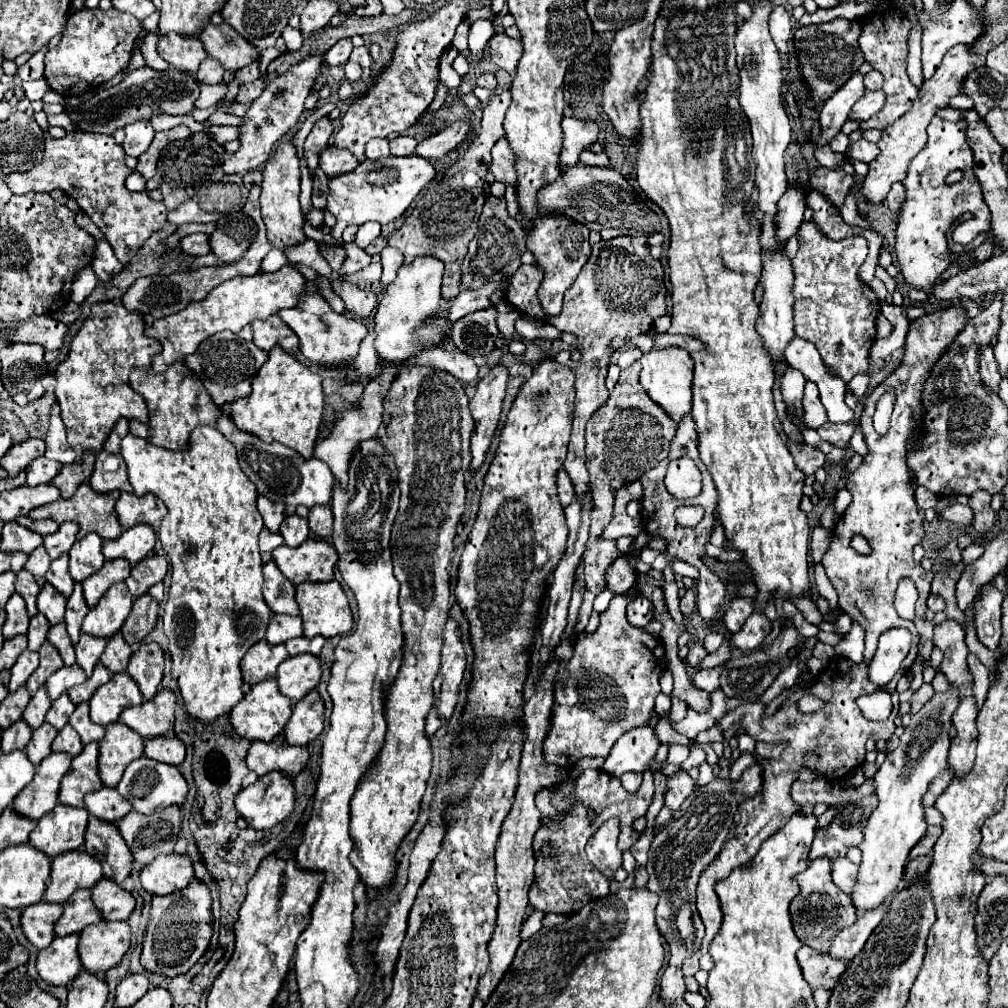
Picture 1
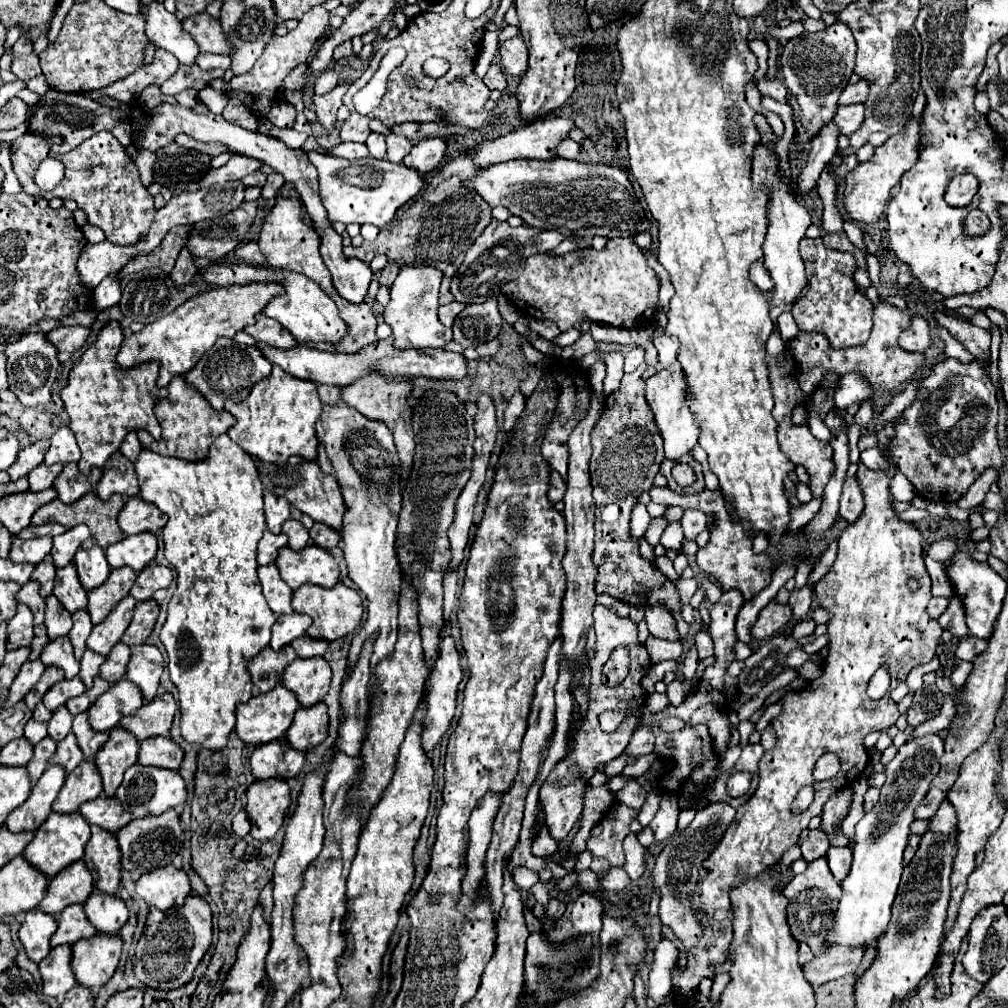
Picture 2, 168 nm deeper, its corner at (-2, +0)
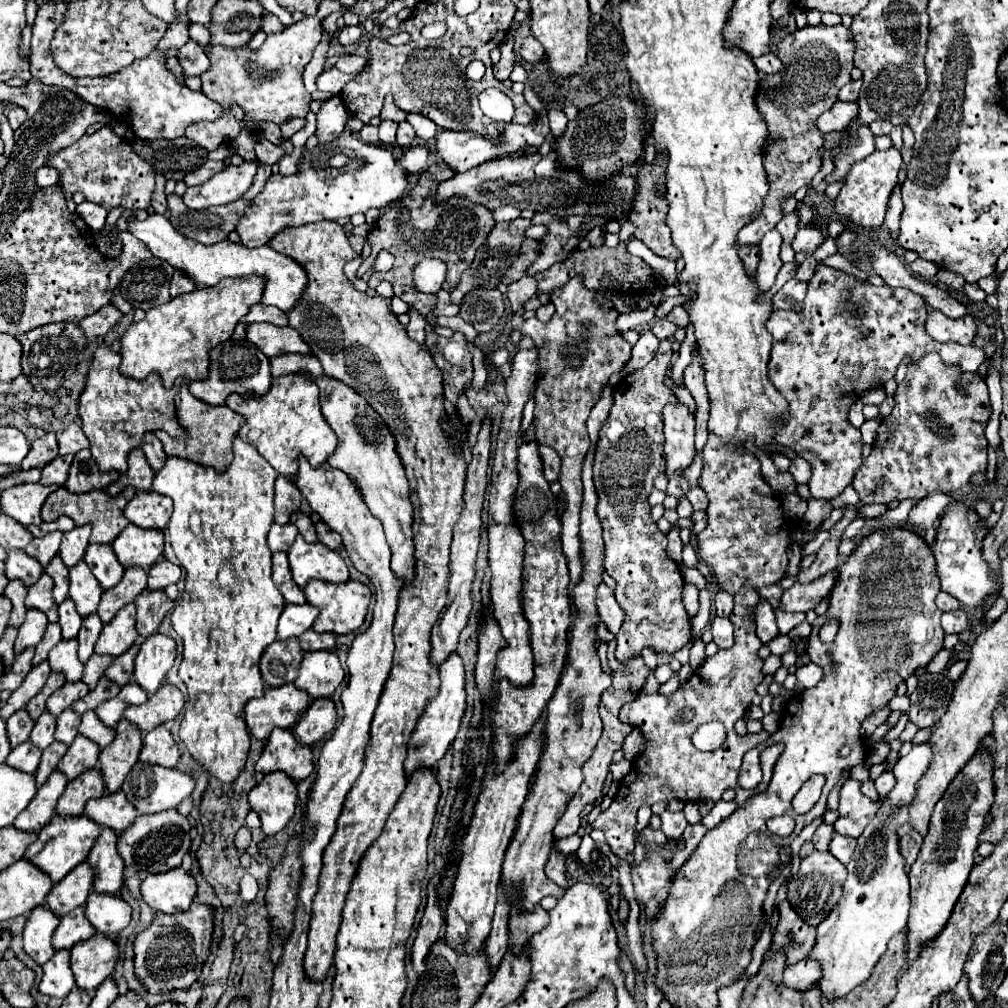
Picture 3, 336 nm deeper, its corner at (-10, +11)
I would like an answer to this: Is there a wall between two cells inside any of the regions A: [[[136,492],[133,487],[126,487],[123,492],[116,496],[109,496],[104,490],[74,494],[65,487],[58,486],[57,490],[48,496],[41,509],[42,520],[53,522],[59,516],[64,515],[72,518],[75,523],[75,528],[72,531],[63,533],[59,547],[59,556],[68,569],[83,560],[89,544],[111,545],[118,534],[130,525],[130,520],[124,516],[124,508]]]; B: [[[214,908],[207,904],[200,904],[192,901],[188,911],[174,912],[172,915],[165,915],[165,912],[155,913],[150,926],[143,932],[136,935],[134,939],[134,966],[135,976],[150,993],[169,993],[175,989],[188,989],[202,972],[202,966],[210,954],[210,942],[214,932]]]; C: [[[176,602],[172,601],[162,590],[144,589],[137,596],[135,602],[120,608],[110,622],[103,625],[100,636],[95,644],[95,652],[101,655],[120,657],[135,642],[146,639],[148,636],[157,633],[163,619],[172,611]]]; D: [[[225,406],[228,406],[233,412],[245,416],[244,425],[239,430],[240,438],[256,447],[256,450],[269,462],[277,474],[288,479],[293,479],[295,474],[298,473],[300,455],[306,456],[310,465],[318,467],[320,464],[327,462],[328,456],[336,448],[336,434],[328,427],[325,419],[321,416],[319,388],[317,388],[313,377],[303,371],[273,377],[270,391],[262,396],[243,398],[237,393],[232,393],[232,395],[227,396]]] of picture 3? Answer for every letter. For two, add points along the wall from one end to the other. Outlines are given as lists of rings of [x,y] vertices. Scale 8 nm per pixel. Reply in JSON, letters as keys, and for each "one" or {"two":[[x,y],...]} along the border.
{"A":{"two":[[75,526],[84,523],[90,525],[89,543]]},"B":"one","C":{"two":[[133,602],[135,607],[134,626],[140,639]]},"D":"one"}

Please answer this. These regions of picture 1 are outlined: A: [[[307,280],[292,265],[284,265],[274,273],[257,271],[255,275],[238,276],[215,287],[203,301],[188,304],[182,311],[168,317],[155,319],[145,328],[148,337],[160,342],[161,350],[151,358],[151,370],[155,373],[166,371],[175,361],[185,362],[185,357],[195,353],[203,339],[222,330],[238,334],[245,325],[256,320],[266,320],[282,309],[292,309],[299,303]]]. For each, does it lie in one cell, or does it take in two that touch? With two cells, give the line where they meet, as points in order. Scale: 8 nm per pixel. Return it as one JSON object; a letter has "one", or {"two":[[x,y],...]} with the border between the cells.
{"A":"one"}

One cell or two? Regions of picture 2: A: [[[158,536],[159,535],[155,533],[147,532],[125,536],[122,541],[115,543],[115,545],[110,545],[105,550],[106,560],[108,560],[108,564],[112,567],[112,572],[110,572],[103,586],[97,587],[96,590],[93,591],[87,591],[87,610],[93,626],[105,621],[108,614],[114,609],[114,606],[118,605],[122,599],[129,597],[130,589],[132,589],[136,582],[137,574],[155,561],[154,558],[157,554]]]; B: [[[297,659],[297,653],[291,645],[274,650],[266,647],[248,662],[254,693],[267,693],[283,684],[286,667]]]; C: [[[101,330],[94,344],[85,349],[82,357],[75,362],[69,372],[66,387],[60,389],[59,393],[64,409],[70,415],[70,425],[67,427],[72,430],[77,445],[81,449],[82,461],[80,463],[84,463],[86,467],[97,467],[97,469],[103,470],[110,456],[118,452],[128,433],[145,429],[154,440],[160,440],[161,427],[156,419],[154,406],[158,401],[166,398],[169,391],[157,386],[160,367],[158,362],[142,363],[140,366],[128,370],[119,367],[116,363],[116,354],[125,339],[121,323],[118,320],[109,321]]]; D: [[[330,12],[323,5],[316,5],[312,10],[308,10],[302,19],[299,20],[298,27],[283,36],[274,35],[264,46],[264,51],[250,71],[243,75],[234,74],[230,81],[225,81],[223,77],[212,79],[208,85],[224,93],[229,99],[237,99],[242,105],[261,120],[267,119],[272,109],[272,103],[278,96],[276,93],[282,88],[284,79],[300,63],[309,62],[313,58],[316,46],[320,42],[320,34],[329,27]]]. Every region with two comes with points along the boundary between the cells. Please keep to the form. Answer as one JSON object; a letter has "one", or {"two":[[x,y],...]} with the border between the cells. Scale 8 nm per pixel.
{"A":{"two":[[112,569],[119,566],[127,566],[136,574]]},"B":"one","C":"one","D":"one"}

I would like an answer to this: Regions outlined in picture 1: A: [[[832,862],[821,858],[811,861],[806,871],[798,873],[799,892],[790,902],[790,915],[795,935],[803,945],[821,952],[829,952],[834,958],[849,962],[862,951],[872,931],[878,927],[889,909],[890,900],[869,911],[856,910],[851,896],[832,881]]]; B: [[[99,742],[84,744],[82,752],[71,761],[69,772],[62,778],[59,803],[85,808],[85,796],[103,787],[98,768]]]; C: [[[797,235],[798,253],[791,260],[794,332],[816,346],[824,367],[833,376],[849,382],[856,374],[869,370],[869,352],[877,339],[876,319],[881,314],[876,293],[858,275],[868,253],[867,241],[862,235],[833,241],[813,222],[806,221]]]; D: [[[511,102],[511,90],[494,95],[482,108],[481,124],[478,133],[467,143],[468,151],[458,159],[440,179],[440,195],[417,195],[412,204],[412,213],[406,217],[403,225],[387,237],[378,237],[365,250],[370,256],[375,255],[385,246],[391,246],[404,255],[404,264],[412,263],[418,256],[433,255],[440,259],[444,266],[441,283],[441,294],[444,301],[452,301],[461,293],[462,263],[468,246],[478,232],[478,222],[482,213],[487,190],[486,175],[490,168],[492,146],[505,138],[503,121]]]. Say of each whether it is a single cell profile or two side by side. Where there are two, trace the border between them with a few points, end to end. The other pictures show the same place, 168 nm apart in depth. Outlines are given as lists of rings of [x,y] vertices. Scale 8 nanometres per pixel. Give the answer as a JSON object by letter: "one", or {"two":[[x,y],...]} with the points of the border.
{"A":{"two":[[859,911],[855,920],[851,924],[844,926],[835,935],[828,949],[829,951]]},"B":"one","C":"one","D":"one"}

